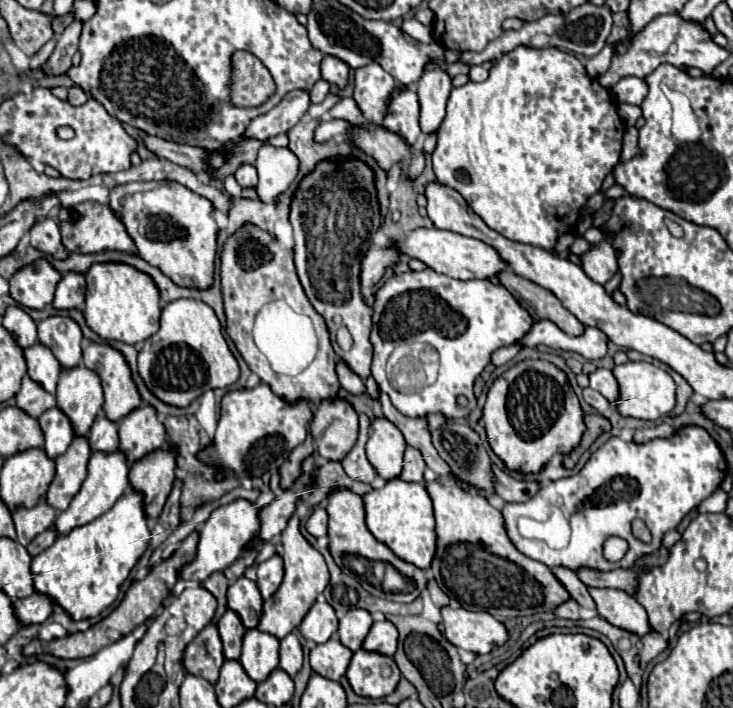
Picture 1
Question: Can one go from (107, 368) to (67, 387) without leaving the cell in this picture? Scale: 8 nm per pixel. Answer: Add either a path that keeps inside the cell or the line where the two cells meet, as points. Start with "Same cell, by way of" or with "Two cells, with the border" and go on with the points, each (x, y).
Two cells, with the border (82, 364), (85, 364), (85, 367), (95, 370), (95, 373), (99, 374), (101, 383), (103, 384), (104, 393), (104, 403), (102, 412)

